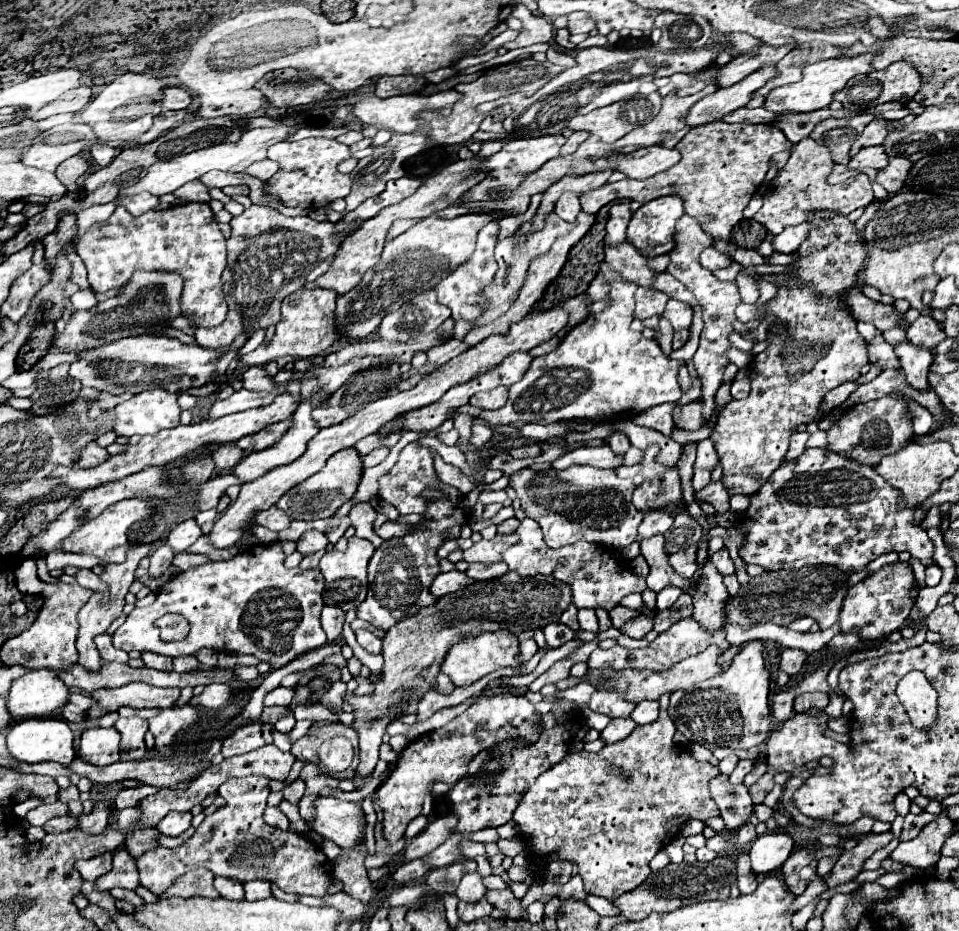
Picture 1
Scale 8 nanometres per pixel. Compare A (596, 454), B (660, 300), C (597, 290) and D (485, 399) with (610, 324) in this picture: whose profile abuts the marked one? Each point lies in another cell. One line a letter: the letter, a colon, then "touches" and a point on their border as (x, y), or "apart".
A: apart
B: touches (634, 302)
C: touches (605, 282)
D: touches (502, 406)

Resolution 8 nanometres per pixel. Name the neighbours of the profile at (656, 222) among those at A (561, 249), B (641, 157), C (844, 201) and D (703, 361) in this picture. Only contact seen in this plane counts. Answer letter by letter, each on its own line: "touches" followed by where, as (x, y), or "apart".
A: apart
B: apart
C: apart
D: touches (675, 234)

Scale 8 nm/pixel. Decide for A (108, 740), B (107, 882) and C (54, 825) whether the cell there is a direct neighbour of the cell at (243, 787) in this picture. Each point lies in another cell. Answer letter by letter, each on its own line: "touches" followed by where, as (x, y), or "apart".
A: apart
B: touches (138, 872)
C: apart

